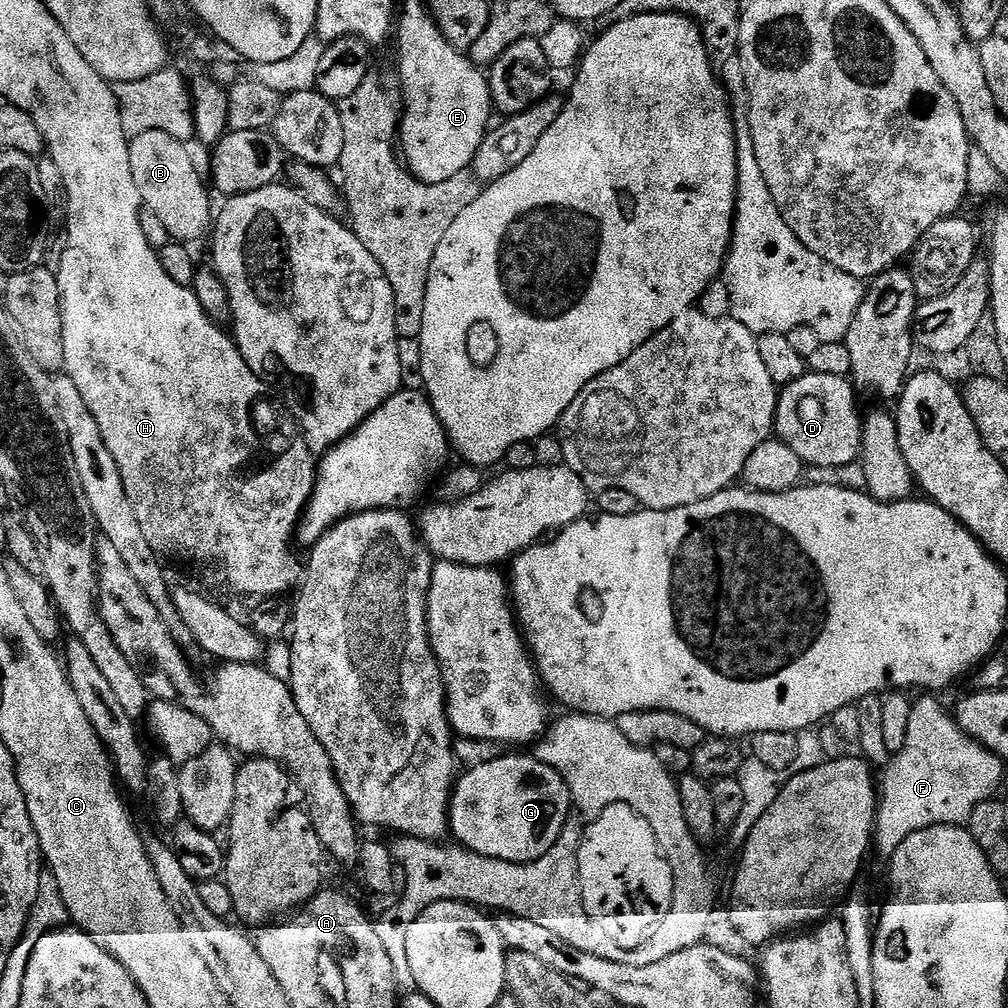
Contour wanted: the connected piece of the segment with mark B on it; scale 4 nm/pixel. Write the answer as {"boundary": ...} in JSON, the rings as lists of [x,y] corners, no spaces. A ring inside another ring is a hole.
{"boundary":[[[146,130],[146,134],[131,137],[128,145],[130,171],[134,174],[134,183],[138,185],[141,205],[154,210],[173,241],[193,242],[204,231],[209,231],[214,220],[214,208],[212,212],[209,185],[206,180],[204,185],[191,154],[184,148],[187,148],[185,141],[170,138],[170,134],[162,130]]]}

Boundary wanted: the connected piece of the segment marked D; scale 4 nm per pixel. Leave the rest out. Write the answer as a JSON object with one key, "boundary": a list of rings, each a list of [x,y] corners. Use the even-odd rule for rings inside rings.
{"boundary":[[[809,371],[798,382],[783,385],[776,401],[775,435],[805,465],[816,468],[844,468],[847,464],[855,465],[860,455],[860,434],[862,431],[862,412],[856,409],[857,389],[845,377],[834,374],[820,374]]]}

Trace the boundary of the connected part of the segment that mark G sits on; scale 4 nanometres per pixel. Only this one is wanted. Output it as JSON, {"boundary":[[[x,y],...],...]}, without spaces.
{"boundary":[[[500,754],[484,765],[467,769],[457,779],[452,790],[452,799],[448,802],[448,823],[451,835],[453,837],[456,835],[460,839],[457,841],[471,852],[495,860],[505,860],[511,864],[529,864],[542,858],[542,854],[546,854],[550,846],[558,842],[571,812],[572,795],[558,770],[546,766],[546,762],[537,760],[532,754],[528,756]]]}

